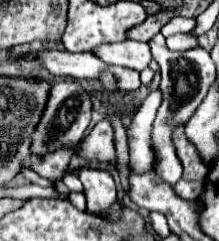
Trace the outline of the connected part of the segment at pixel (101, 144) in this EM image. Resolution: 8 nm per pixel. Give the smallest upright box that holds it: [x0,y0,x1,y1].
[82,120,116,164]

